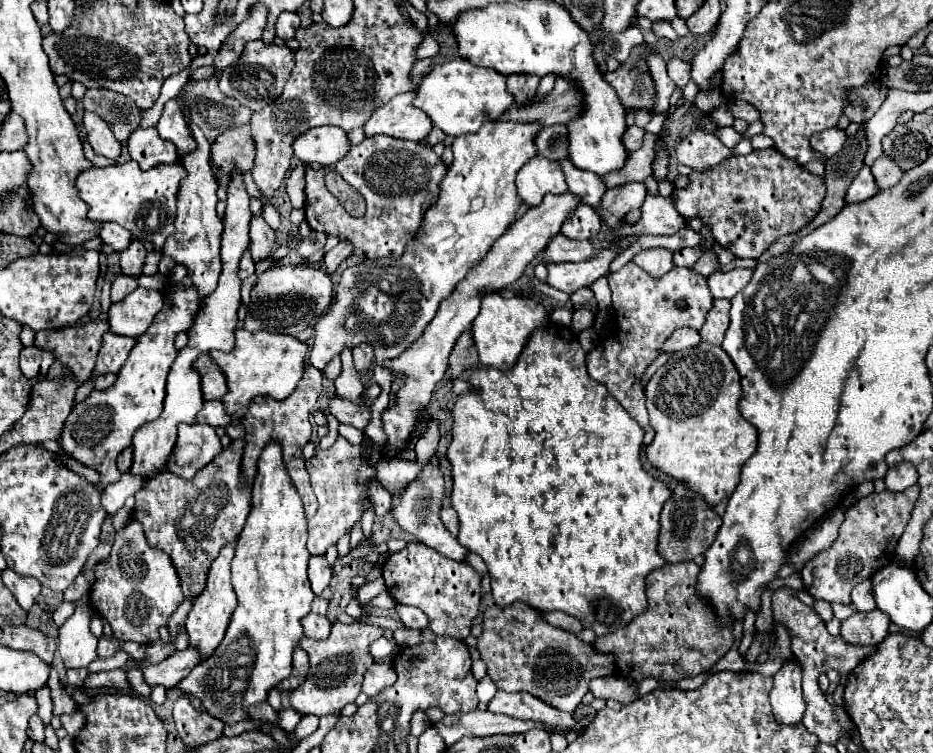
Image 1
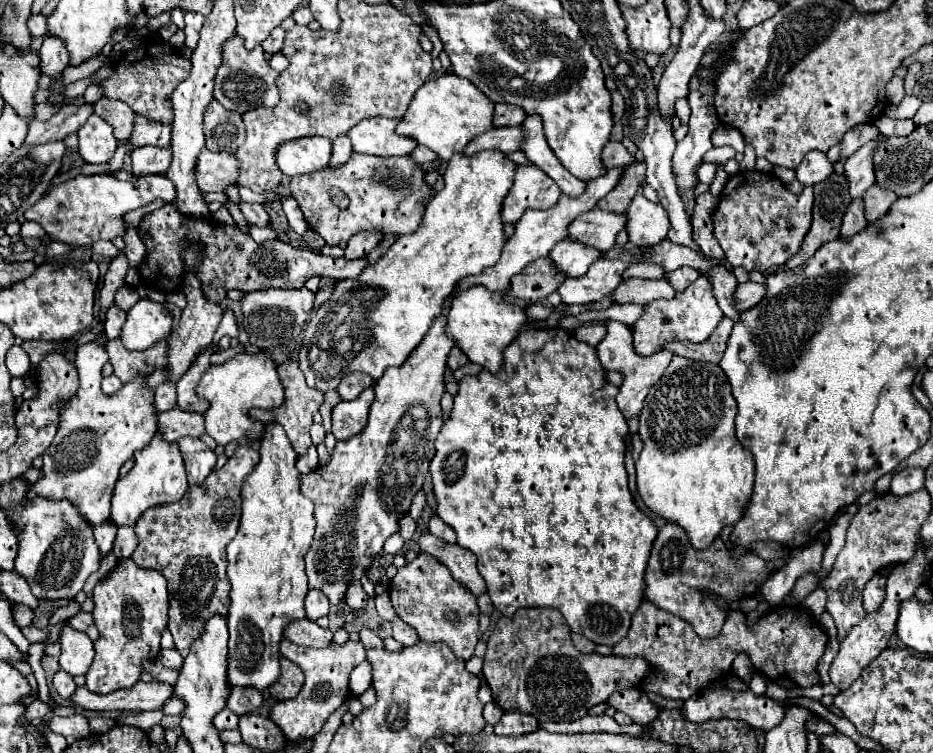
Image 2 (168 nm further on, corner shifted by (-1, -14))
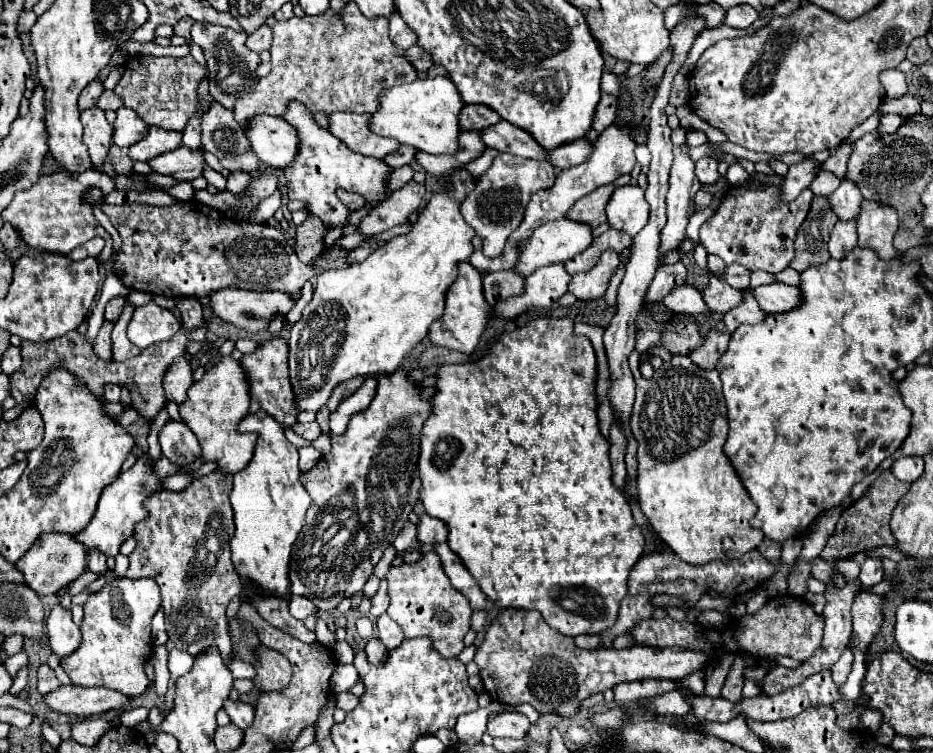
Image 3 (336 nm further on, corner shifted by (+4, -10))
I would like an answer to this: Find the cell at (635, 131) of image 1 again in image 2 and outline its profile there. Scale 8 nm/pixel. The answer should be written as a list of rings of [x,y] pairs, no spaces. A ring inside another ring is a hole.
[[[611,141],[605,151],[603,151],[603,161],[605,161],[605,167],[627,167],[635,161],[635,157],[623,147],[621,141]]]

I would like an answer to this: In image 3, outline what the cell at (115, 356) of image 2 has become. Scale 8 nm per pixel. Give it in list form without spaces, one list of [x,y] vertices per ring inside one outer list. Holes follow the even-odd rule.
[[[126,305],[120,319],[116,321],[114,329],[112,329],[112,353],[114,353],[114,361],[122,361],[130,355],[136,355],[140,353],[140,349],[136,345],[132,345],[126,337],[126,327],[128,327],[128,321],[130,321],[130,315],[133,314],[134,307]]]

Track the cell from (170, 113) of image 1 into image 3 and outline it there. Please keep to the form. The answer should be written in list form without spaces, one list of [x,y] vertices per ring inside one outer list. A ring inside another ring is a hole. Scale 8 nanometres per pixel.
[[[120,107],[116,111],[114,135],[112,135],[114,145],[130,147],[130,145],[138,143],[138,139],[144,139],[146,131],[148,131],[148,125],[142,123],[142,119],[138,119],[136,111],[132,111],[128,107]]]

